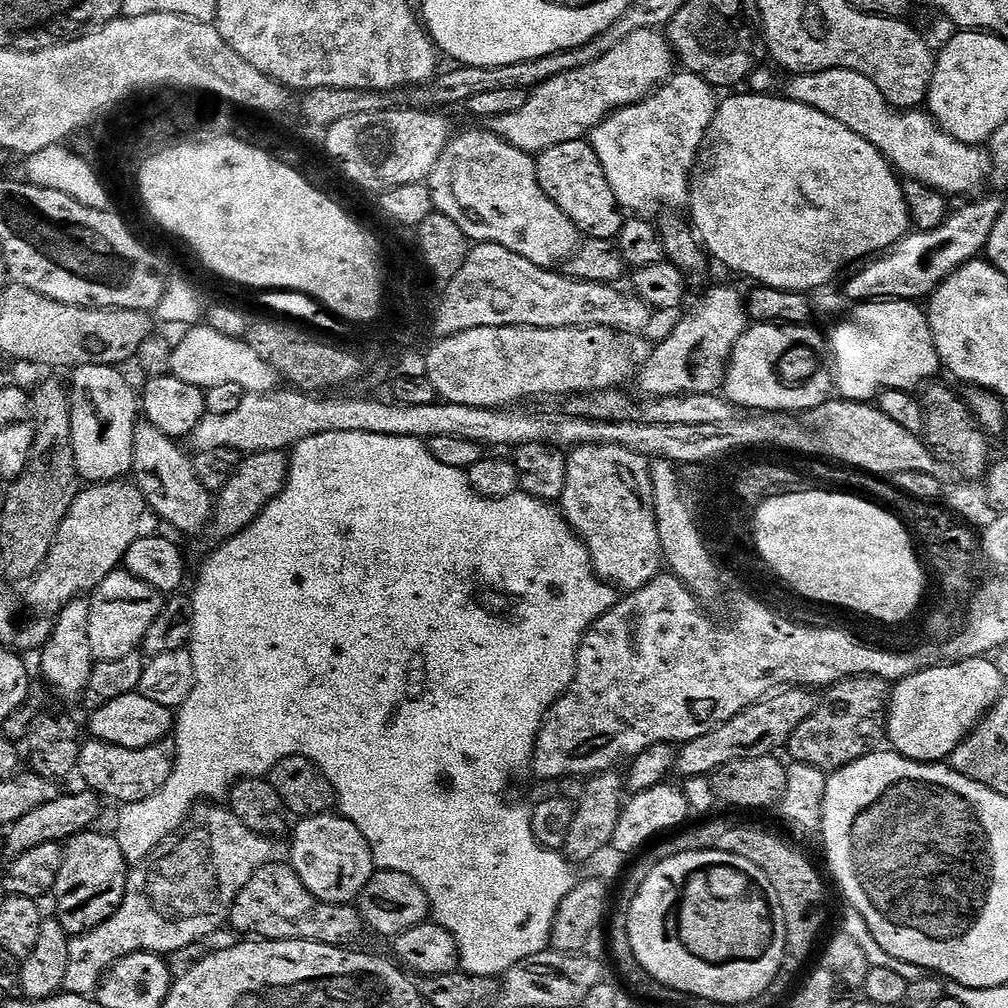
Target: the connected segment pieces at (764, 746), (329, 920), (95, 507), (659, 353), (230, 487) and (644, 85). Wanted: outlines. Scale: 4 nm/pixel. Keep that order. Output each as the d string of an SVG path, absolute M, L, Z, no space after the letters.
M795 686L777 691L759 704L750 706L730 722L718 726L710 734L694 738L689 744L683 745L676 757L675 771L680 771L684 778L708 778L716 769L735 760L773 755L777 751L775 748L783 749L787 745L794 730L798 729L804 719L814 714L817 705L818 696L815 691Z
M269 862L259 868L254 874L254 878L250 878L250 882L246 882L246 886L242 886L242 894L238 894L238 898L234 902L230 917L230 928L233 928L236 932L241 932L244 935L241 937L262 940L305 940L314 944L344 946L347 945L345 944L347 940L352 940L360 931L365 931L366 925L360 919L359 911L355 907L327 904L318 898L314 898L314 894L310 894L310 890L306 890L306 886L300 881L295 870L292 869L291 863L276 863Z
M127 479L85 487L76 495L74 506L70 506L62 526L58 526L58 534L50 546L46 562L21 587L25 587L20 592L21 602L40 616L55 618L71 600L95 592L111 572L121 567L131 544L141 535L140 519L144 512L143 494L135 483Z
M732 286L708 289L653 350L641 372L639 369L636 383L645 397L655 399L717 393L723 387L733 346L747 327L747 305L742 292Z
M282 450L247 455L218 494L213 507L210 532L222 542L244 532L260 516L261 510L284 489L285 482L288 480L289 463L289 455Z
M638 30L630 34L618 46L602 54L590 66L570 70L558 78L550 78L545 84L531 89L525 105L514 110L514 114L502 114L491 121L491 131L501 136L510 146L529 154L539 154L562 142L574 142L585 139L603 120L617 108L625 108L645 100L651 92L656 91L674 72L674 53L671 44L659 31Z

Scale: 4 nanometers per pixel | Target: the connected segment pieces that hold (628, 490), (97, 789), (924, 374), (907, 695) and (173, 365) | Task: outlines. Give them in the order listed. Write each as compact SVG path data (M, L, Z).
M614 444L573 447L566 457L565 489L558 501L564 519L588 547L597 576L625 593L637 592L662 572L649 461Z
M89 739L80 749L76 763L78 776L85 780L87 787L105 801L117 800L117 805L134 804L149 800L166 782L176 762L176 746L171 739L162 740L149 748L130 750L104 744L101 740Z
M911 300L864 302L853 307L850 315L839 321L831 332L830 359L834 373L834 388L845 400L872 402L883 392L915 393L916 388L923 389L932 382L927 380L941 375L942 365L938 358L938 350L934 346L934 334L930 330L928 314L919 303Z
M992 658L935 666L906 677L891 689L891 699L887 703L886 740L892 743L889 744L891 751L905 756L907 760L917 760L919 764L947 761L952 751L963 742L965 736L972 733L972 729L983 720L989 708L1004 691L1004 676Z
M192 326L180 341L176 340L169 360L171 375L192 386L207 390L216 386L237 385L244 394L275 392L278 377L265 360L258 358L247 339L235 340L207 326Z

